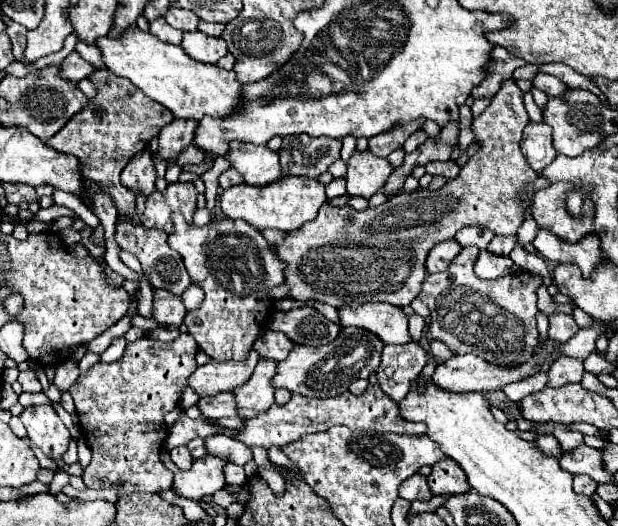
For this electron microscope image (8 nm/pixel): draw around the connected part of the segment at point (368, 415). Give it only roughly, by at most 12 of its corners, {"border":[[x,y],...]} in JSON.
{"border":[[379,384],[365,394],[327,400],[291,396],[237,440],[283,446],[305,434],[347,426],[395,434],[427,432],[399,420],[397,402]]}

